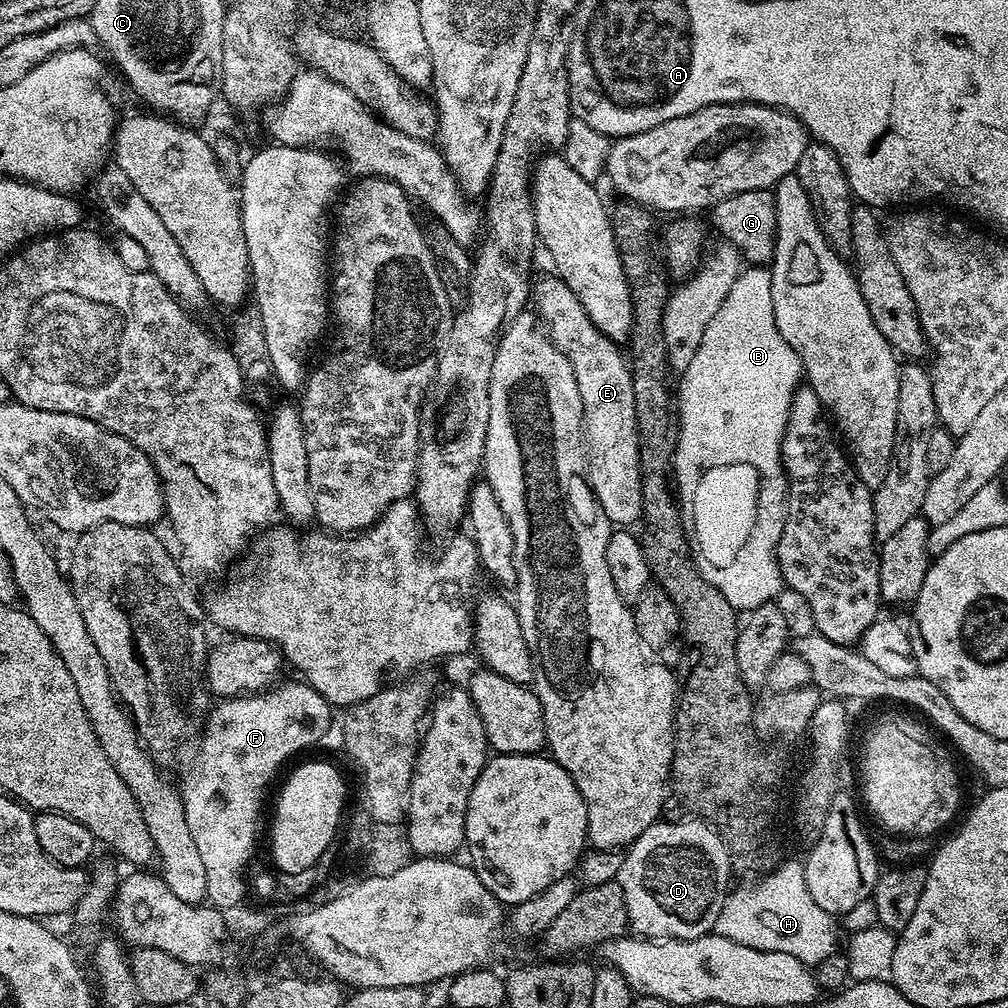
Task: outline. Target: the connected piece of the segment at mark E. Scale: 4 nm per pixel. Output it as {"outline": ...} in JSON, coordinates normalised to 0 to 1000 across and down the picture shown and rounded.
{"outline":[[[545,272],[541,278],[531,279],[530,282],[530,309],[541,322],[548,321],[546,324],[546,332],[554,343],[554,347],[558,347],[558,351],[562,351],[565,355],[565,359],[569,363],[569,371],[573,375],[573,391],[577,391],[577,407],[579,408],[579,439],[581,441],[581,475],[587,489],[590,490],[591,496],[597,502],[597,506],[601,506],[601,514],[607,517],[611,522],[627,522],[627,519],[634,517],[639,511],[639,502],[637,500],[637,473],[635,472],[635,443],[633,442],[633,423],[631,422],[631,408],[629,407],[629,383],[627,382],[627,367],[624,358],[621,356],[620,350],[616,348],[613,342],[605,336],[601,331],[597,331],[593,327],[593,323],[589,323],[589,319],[585,319],[585,313],[581,312],[581,308],[577,308],[577,300],[573,300],[573,296],[569,292],[569,288],[565,288],[565,284],[562,284],[551,272]]]}

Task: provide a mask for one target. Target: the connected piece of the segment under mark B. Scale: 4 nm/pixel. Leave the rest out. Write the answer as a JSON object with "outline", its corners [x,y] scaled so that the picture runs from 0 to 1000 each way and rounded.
{"outline":[[[742,264],[734,271],[734,275],[724,284],[724,292],[720,292],[720,300],[712,304],[712,312],[700,323],[700,331],[696,331],[696,339],[688,350],[688,356],[685,363],[674,374],[673,381],[673,416],[675,419],[675,438],[671,440],[671,449],[667,455],[667,466],[669,469],[669,488],[673,493],[675,512],[679,516],[679,529],[683,532],[683,538],[687,542],[687,553],[695,569],[724,597],[731,608],[741,609],[746,604],[764,599],[769,596],[771,589],[778,583],[778,574],[774,568],[774,563],[770,557],[770,543],[772,534],[776,530],[778,521],[778,505],[782,499],[782,473],[778,471],[778,463],[774,457],[774,439],[780,427],[782,408],[786,402],[786,396],[791,385],[796,381],[796,366],[792,351],[780,343],[780,335],[772,331],[772,323],[768,323],[768,296],[764,296],[765,269],[758,264]]]}

